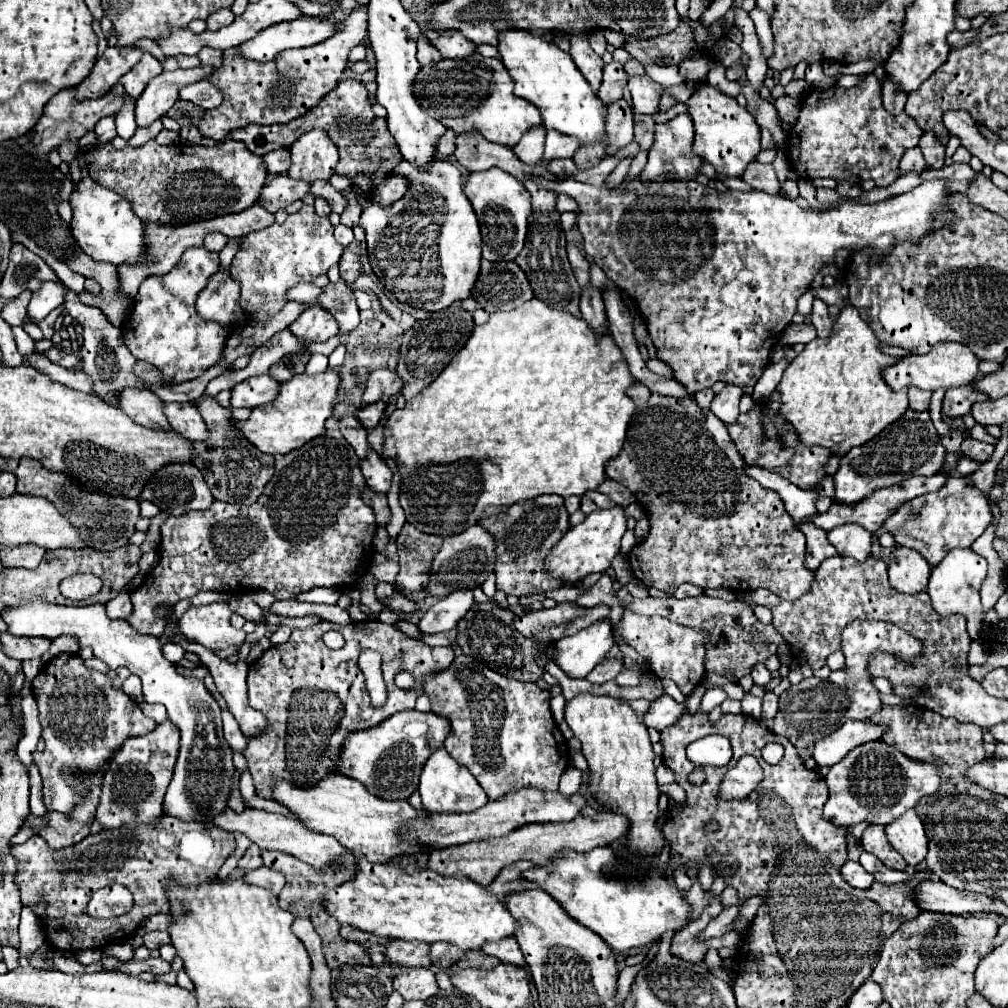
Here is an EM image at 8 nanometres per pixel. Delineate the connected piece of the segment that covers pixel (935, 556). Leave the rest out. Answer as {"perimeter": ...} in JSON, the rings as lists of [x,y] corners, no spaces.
{"perimeter":[[[948,477],[946,485],[936,493],[920,495],[906,501],[886,523],[884,529],[890,531],[898,545],[918,549],[926,561],[936,567],[944,555],[958,547],[970,547],[990,525],[992,513],[986,495],[974,485],[970,477]]]}

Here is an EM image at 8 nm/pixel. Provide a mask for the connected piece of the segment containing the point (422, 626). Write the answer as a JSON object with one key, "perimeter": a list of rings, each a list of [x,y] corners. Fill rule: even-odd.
{"perimeter":[[[456,591],[450,593],[450,597],[442,597],[438,603],[434,603],[424,617],[418,623],[418,629],[422,633],[444,633],[456,627],[458,619],[466,615],[470,607],[474,607],[476,601],[472,599],[472,591]]]}

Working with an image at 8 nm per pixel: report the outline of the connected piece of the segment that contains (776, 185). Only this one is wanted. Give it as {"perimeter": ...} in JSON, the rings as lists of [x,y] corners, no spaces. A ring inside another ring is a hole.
{"perimeter":[[[752,161],[742,179],[752,187],[752,189],[760,189],[764,193],[778,193],[780,191],[780,181],[776,177],[776,171],[772,165],[762,165],[758,161]]]}

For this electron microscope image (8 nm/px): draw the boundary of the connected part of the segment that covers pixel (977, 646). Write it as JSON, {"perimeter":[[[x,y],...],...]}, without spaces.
{"perimeter":[[[974,640],[968,654],[968,663],[970,666],[983,665],[988,658],[988,653],[980,640]]]}

